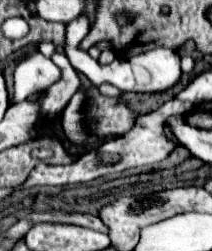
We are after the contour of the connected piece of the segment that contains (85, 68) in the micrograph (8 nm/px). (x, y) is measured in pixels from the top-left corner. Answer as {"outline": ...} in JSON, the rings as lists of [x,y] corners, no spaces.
{"outline":[[[67,46],[65,50],[69,62],[73,64],[75,70],[83,72],[93,86],[101,86],[101,84],[113,84],[117,86],[121,92],[165,92],[169,88],[173,88],[179,78],[181,78],[181,62],[179,62],[179,54],[175,50],[167,50],[167,48],[155,48],[131,58],[115,58],[111,64],[99,64],[97,60],[93,60],[87,52],[83,50],[75,50],[73,46]]]}

